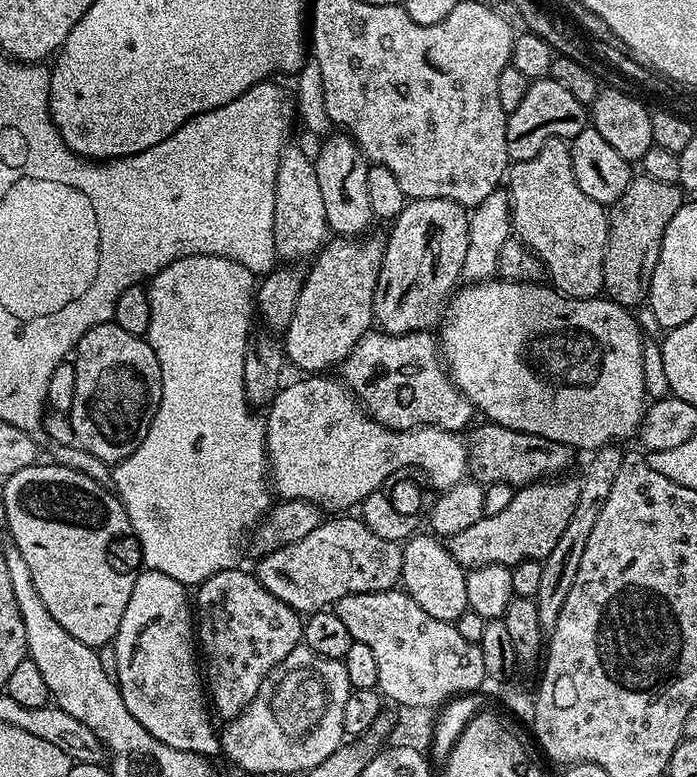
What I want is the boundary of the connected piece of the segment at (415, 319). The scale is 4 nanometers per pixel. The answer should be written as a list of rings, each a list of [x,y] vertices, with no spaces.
[[[446,198],[409,199],[403,210],[391,221],[384,241],[384,257],[374,286],[372,319],[375,327],[390,336],[404,336],[407,332],[423,332],[437,325],[445,307],[461,279],[460,271],[466,262],[469,209]]]

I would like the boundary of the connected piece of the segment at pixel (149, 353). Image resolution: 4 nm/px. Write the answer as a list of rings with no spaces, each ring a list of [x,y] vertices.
[[[114,322],[99,324],[82,334],[76,344],[74,363],[78,383],[74,386],[70,419],[76,435],[75,443],[81,444],[90,455],[105,460],[108,466],[115,466],[138,450],[142,438],[146,438],[146,430],[150,430],[150,422],[154,422],[162,398],[160,363],[144,336],[130,334]]]

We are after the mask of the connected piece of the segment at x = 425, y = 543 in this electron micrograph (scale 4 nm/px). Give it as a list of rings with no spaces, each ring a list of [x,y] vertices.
[[[435,535],[416,536],[409,544],[403,545],[402,581],[403,591],[407,592],[430,618],[455,622],[463,612],[468,611],[466,602],[466,569],[460,565]]]

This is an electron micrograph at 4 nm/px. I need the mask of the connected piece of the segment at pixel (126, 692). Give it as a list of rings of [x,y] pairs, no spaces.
[[[153,568],[141,571],[134,582],[134,590],[130,590],[130,602],[126,602],[126,614],[122,614],[122,626],[118,626],[114,645],[118,658],[120,696],[134,718],[154,738],[174,750],[193,752],[205,758],[217,755],[220,752],[220,738],[217,729],[212,729],[213,717],[210,715],[201,669],[200,672],[196,669],[198,648],[194,643],[194,608],[190,603],[189,589],[170,578],[170,574],[162,574]]]

